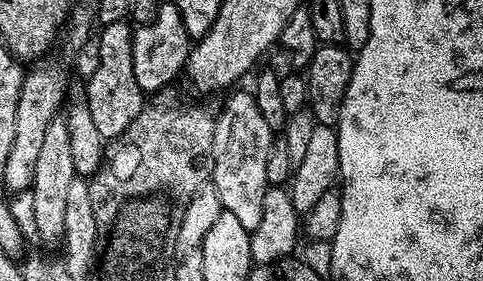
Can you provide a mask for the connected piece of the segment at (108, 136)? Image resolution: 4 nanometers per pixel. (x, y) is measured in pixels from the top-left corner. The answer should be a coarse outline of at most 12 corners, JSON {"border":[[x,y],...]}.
{"border":[[104,25],[83,92],[106,142],[141,113],[133,28]]}

